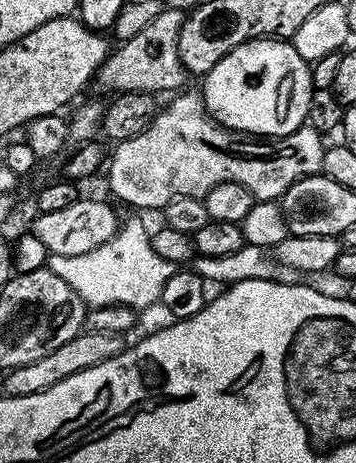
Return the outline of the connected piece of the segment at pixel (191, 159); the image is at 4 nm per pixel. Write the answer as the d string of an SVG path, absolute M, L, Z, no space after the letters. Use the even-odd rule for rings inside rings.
M181 92L169 107L154 114L153 121L139 136L131 136L131 140L123 140L112 147L111 157L107 162L109 170L109 190L121 202L129 206L138 206L141 210L160 211L168 202L183 196L204 199L215 184L234 182L243 184L258 202L279 200L295 184L295 180L303 180L312 174L321 173L323 152L327 142L323 140L322 131L311 125L300 126L290 134L266 136L264 134L245 134L242 130L228 130L220 122L209 117L205 103L200 97Z

